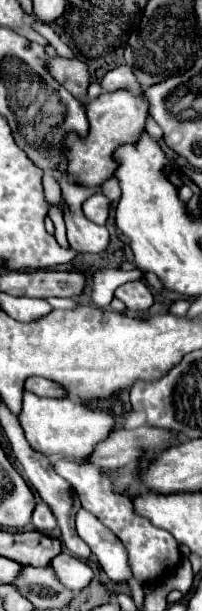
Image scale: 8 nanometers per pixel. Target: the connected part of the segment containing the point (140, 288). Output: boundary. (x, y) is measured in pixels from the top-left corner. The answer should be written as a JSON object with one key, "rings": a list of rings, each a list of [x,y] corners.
{"rings":[[[141,280],[119,286],[115,290],[115,298],[119,298],[127,306],[127,310],[135,310],[135,312],[145,312],[153,306],[153,294]]]}

